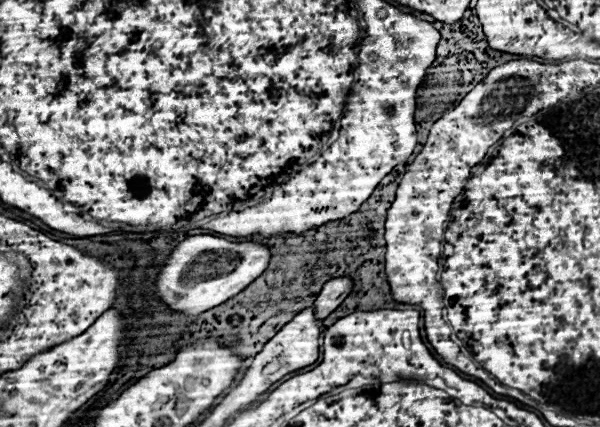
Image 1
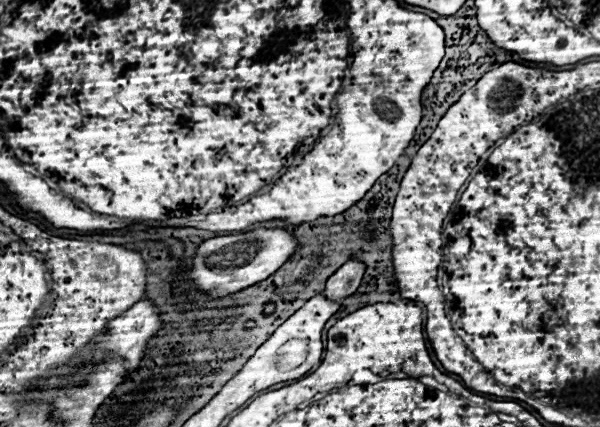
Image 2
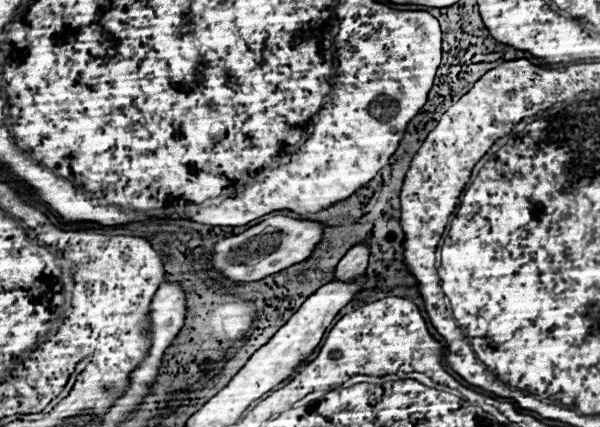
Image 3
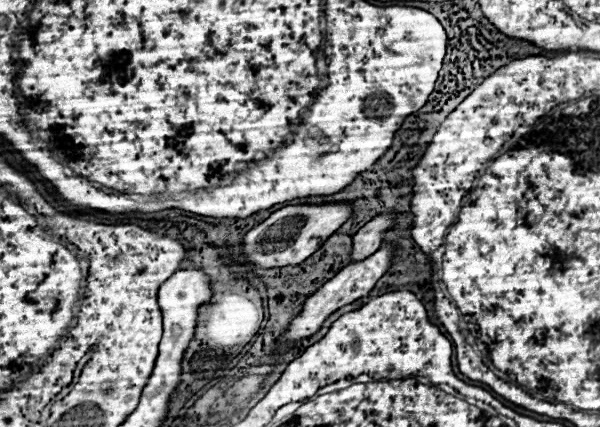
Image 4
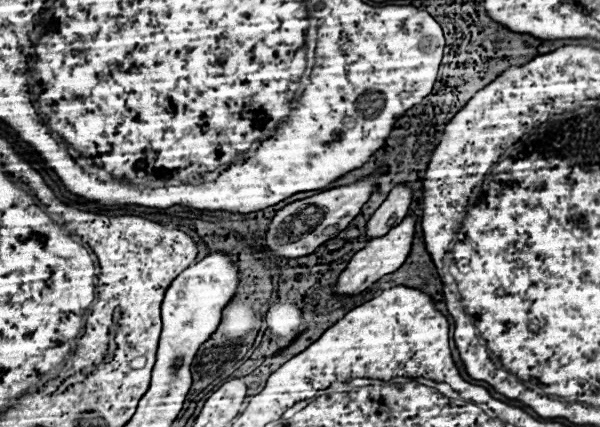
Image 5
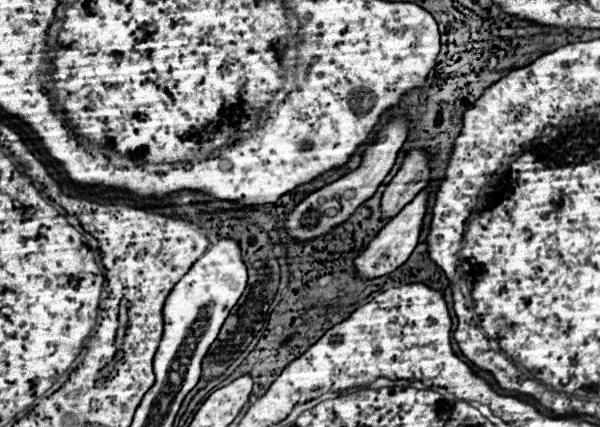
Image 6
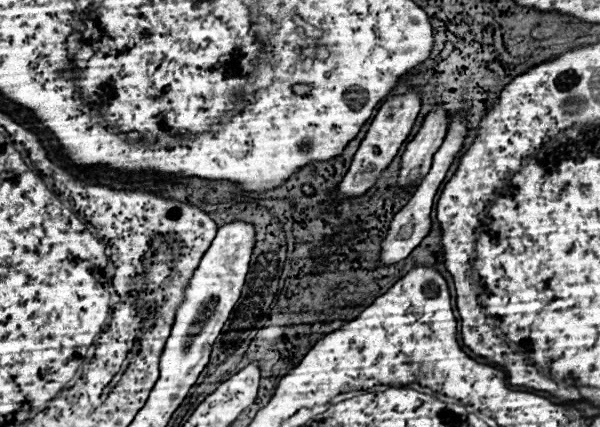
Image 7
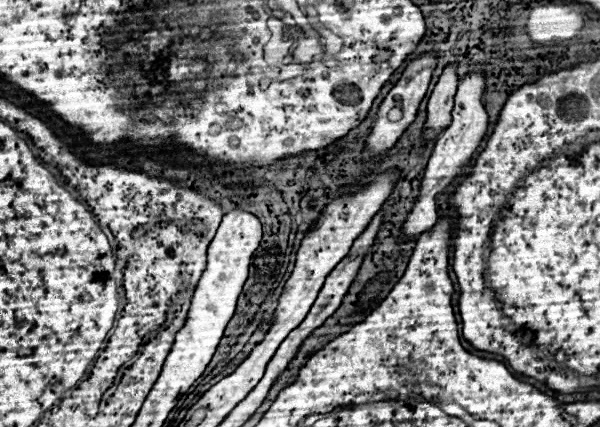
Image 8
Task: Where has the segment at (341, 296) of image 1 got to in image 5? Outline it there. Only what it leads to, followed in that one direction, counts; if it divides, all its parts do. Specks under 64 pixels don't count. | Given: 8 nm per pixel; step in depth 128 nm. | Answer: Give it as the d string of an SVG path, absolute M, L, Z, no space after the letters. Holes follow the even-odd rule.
M406 182L394 186L388 194L388 198L382 202L382 206L374 212L374 216L368 220L368 238L378 238L388 234L388 230L402 222L402 218L408 214L410 202L412 202L412 188L406 186Z

